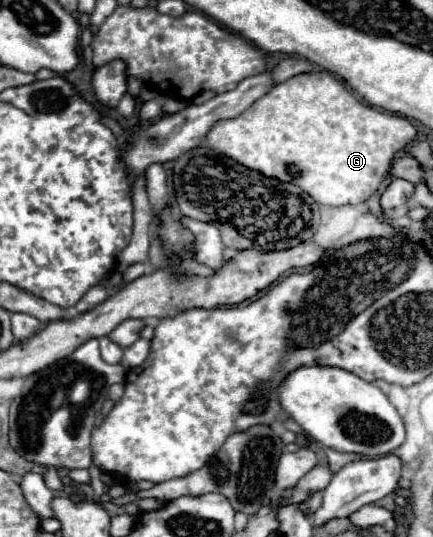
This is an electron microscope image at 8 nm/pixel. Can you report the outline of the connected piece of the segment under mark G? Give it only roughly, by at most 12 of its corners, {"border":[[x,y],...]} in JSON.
{"border":[[293,76],[209,148],[317,204],[361,204],[413,124]]}

